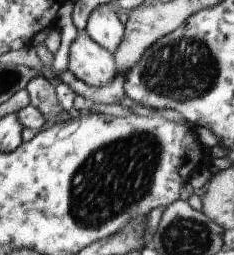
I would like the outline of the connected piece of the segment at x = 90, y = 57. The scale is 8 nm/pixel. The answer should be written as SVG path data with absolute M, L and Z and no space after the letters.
M86 30L79 31L70 45L68 70L95 87L109 83L117 75L114 55L95 43Z

